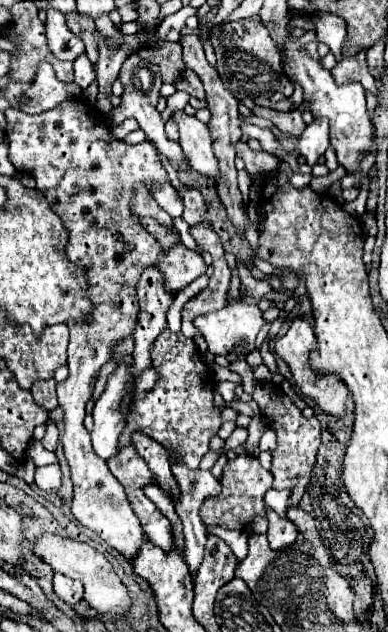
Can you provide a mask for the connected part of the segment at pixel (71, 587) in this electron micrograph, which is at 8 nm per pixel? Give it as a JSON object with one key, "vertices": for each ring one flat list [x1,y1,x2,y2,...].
{"vertices":[[55,573,53,577,53,587,55,587,55,593,69,605,75,605,83,599,83,585,81,581,75,581,75,579,69,579,61,573]]}

